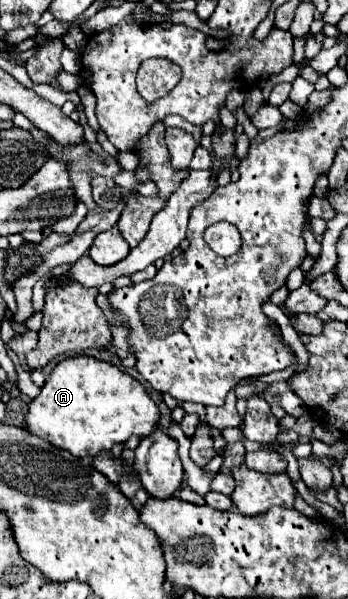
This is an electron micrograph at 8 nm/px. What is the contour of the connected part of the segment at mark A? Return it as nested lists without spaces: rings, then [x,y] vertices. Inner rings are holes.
[[[73,356],[53,368],[39,396],[29,402],[23,426],[57,448],[83,458],[111,450],[115,444],[129,440],[129,436],[147,436],[157,420],[155,402],[135,378],[93,356]]]

